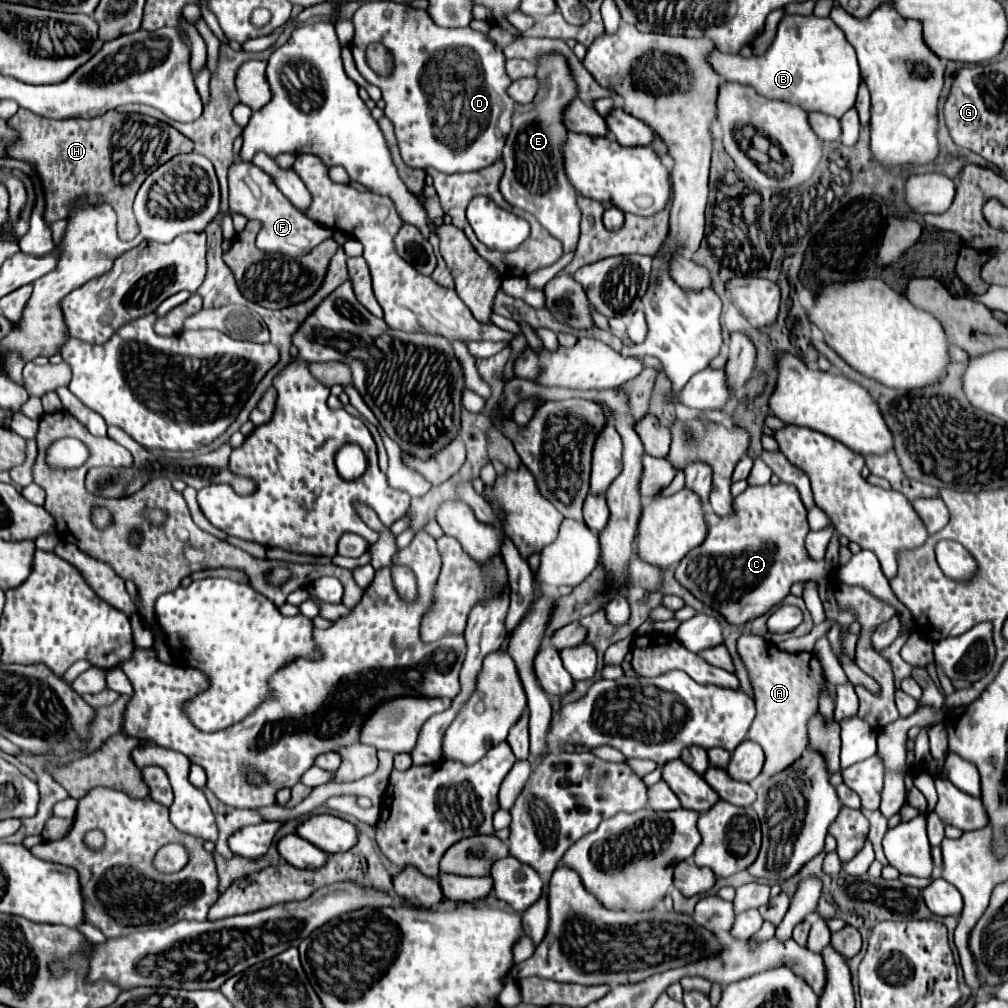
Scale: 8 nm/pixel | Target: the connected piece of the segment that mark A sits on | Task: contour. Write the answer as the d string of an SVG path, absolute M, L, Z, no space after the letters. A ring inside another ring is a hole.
M742 634L738 638L738 654L748 670L748 678L754 690L758 714L748 730L748 738L758 742L766 754L766 762L760 774L760 782L792 766L808 748L808 722L818 712L818 702L824 692L824 668L820 658L812 652L788 654L778 650L770 640L754 634Z

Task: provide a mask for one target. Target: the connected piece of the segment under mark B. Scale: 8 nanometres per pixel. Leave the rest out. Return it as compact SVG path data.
M784 16L778 24L772 46L758 58L712 50L708 62L724 80L750 84L766 98L784 100L806 112L816 110L834 118L842 118L842 114L854 106L860 84L860 68L852 44L830 18L818 16Z

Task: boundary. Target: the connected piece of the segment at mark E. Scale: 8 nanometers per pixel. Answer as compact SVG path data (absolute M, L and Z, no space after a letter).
M558 54L538 60L536 78L540 80L540 90L530 104L518 106L512 130L506 138L502 154L506 170L500 180L500 192L512 206L532 212L536 220L562 242L564 252L574 252L580 236L580 210L576 206L576 190L570 186L562 164L562 144L566 140L562 112L578 90L570 76L566 58Z

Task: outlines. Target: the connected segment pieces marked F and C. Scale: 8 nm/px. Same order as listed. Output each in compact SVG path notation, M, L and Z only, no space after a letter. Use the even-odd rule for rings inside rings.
M234 162L228 170L228 188L230 188L230 212L242 214L248 220L258 220L262 224L256 246L264 252L278 252L286 256L302 256L310 252L314 246L332 236L332 230L318 226L318 222L310 222L302 212L290 206L290 200L274 186L274 178L270 178L264 170L254 164Z
M764 484L750 486L738 498L734 498L734 512L726 518L714 514L706 506L706 524L708 534L702 546L690 550L686 558L676 566L674 578L700 602L720 612L730 624L746 624L762 614L766 614L772 606L780 604L788 594L794 582L826 582L834 568L828 562L814 562L804 548L804 538L808 534L806 508L798 496L798 490L790 484Z

